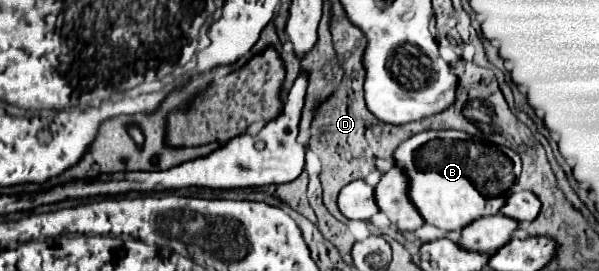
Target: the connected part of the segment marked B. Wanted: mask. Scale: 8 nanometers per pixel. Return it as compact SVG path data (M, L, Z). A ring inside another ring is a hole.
M426 130L394 150L394 162L408 178L408 196L426 224L440 230L462 230L472 220L500 212L516 184L514 164L520 156L462 130Z

